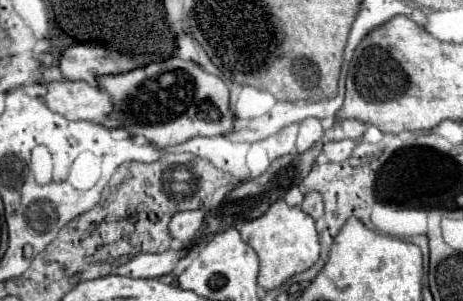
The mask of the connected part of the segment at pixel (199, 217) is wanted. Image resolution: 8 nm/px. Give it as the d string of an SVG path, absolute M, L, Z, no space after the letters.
M181 211L173 215L169 223L169 233L173 239L187 245L191 243L191 239L195 239L203 223L205 223L205 211Z

